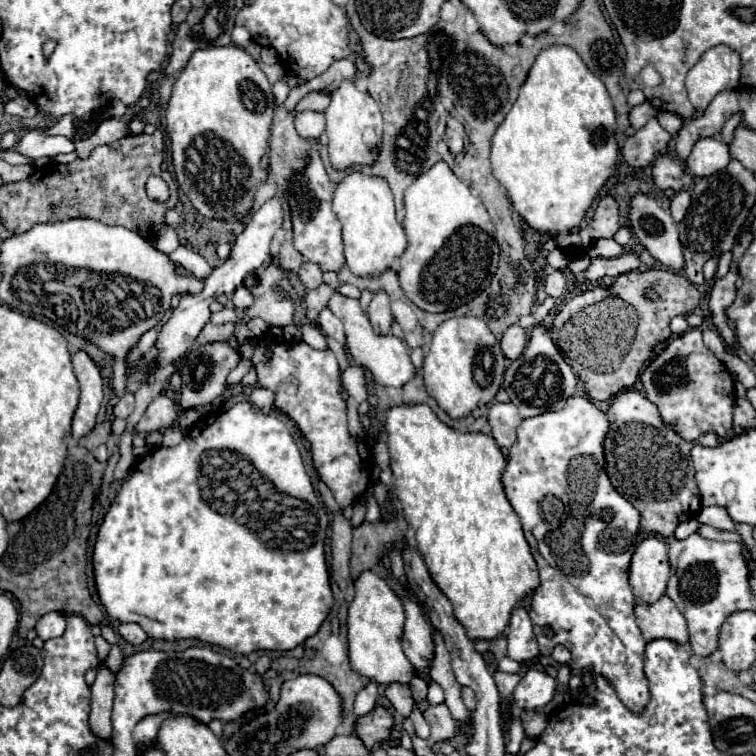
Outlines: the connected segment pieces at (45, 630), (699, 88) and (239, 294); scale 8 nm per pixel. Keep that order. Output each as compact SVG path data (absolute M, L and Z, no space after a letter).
M59 611L45 613L45 615L37 621L35 631L37 631L37 635L39 635L43 641L53 639L53 637L59 637L59 635L65 631L65 615L59 613Z
M725 45L711 47L687 73L685 87L691 105L697 111L705 111L717 93L737 87L739 71L741 61L733 49Z
M239 287L239 289L235 291L235 295L233 295L233 305L235 305L235 309L239 309L239 311L249 309L249 307L253 305L253 295L251 295L245 287Z

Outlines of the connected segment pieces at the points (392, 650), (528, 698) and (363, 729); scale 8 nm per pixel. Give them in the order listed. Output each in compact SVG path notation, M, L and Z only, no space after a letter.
M375 571L361 573L359 581L353 581L353 587L355 597L349 603L349 615L347 615L347 643L349 643L351 667L359 675L365 675L381 685L393 681L409 684L415 677L415 669L401 649L405 615L399 597L393 593L387 581Z
M527 671L513 693L513 703L525 711L543 709L555 695L555 679L543 671Z
M375 705L373 711L369 711L367 715L359 715L355 719L353 735L357 735L363 741L363 745L367 745L367 749L373 751L391 737L393 729L395 729L395 719L391 711L387 707Z

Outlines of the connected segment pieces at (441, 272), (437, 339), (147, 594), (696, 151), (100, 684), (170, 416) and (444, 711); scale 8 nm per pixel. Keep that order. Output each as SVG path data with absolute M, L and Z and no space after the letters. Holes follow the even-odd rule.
M445 161L435 163L405 191L407 249L401 255L399 283L407 299L429 313L443 313L473 301L497 271L495 227L481 199L459 181Z
M453 317L443 321L435 333L429 353L423 361L423 383L427 393L451 417L463 419L475 407L485 407L501 389L505 355L499 349L497 337L477 317Z
M241 401L235 403L229 411L221 415L207 417L199 421L187 437L175 445L175 447L159 447L155 453L143 461L137 461L135 469L123 481L113 505L109 507L109 513L105 515L105 521L99 529L97 543L93 549L93 569L95 569L95 583L97 583L97 593L101 597L101 603L105 605L107 613L121 623L137 623L143 627L143 631L151 639L199 639L211 645L225 647L233 653L251 653L251 651L289 651L309 639L311 635L317 633L319 625L325 621L325 617L331 611L333 605L333 595L329 587L329 573L323 557L323 541L325 541L325 531L327 531L327 511L321 505L317 493L313 491L313 485L305 473L301 453L289 435L287 427L272 414L265 414L260 410L251 407L251 403ZM245 459L257 469L257 471L245 471ZM203 553L211 557L213 565L203 569Z
M705 137L699 139L687 157L685 165L695 177L709 177L729 165L729 149L723 141L715 137Z
M105 661L97 667L95 683L91 685L91 731L97 737L111 739L111 707L113 707L113 687L115 671L111 671Z
M157 395L149 403L149 407L143 415L143 421L139 421L135 425L135 433L151 433L151 431L159 431L159 429L169 429L177 415L179 415L179 411L175 411L173 401L165 395Z
M445 703L441 705L433 705L429 707L425 713L423 713L425 721L429 723L431 727L431 741L437 743L441 741L441 737L455 737L457 735L457 729L459 729L459 723L451 717L451 711L447 709Z

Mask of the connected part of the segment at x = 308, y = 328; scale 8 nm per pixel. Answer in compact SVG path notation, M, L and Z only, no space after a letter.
M299 325L299 333L301 333L301 339L311 345L313 349L327 349L327 343L321 335L319 329L315 329L313 325Z

